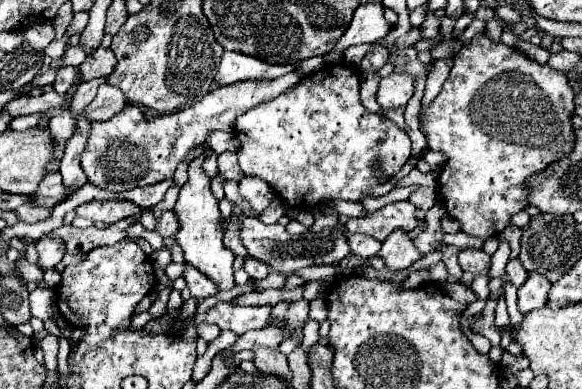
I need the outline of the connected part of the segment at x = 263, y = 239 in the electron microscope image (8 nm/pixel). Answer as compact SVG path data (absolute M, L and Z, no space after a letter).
M318 205L320 211L314 211L314 225L304 235L290 235L286 227L282 225L266 225L258 217L238 217L240 225L240 241L250 251L248 255L254 259L260 259L274 267L278 273L292 275L294 271L308 267L308 265L334 265L340 259L344 259L350 253L350 247L346 243L346 235L342 225L338 223L338 211L332 209L332 205Z

